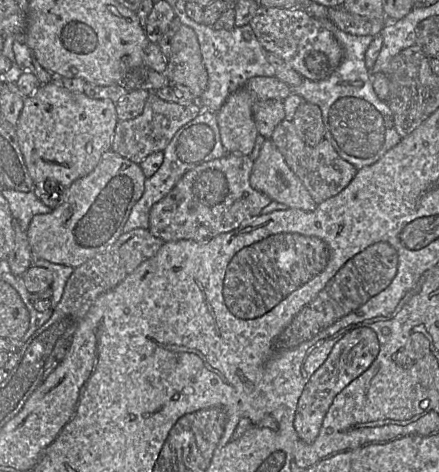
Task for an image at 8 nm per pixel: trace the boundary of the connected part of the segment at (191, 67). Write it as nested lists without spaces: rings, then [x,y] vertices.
[[[185,25],[173,37],[166,76],[171,83],[189,88],[197,100],[208,86],[208,73],[203,64],[198,37]]]

